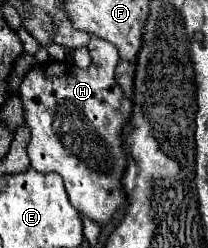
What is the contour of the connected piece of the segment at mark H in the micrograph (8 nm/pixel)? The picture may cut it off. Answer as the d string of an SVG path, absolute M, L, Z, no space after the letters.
M91 38L87 46L92 64L86 70L80 70L68 62L48 60L36 64L20 84L20 98L24 108L24 122L30 132L28 156L32 168L38 172L58 172L64 178L64 186L72 206L92 218L98 224L106 224L116 208L124 204L124 192L120 180L126 166L126 152L122 148L122 128L126 126L132 110L132 102L124 96L120 86L114 80L114 68L118 64L118 50L110 42L101 38Z

